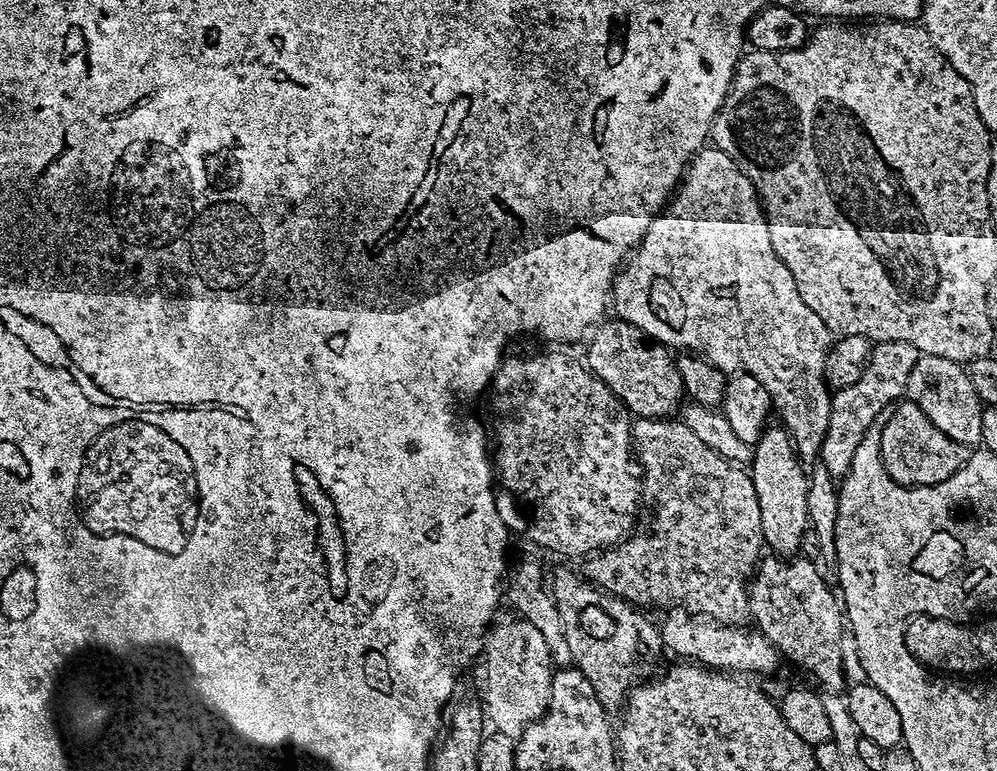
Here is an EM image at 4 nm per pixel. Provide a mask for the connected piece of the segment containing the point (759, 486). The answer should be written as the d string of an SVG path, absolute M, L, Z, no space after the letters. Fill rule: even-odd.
M783 426L777 428L769 427L760 441L754 446L752 461L750 463L750 475L754 482L754 494L758 494L758 510L762 510L762 534L765 545L769 549L773 548L775 555L780 558L792 558L797 555L800 547L803 549L804 535L810 532L808 519L808 488L810 476L804 473L801 457L798 455L796 445L792 442L792 437L788 435L788 429Z

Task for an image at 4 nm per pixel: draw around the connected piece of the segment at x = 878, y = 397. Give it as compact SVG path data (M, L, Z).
M876 344L871 349L860 380L835 393L830 426L818 450L819 459L824 459L823 471L833 478L848 475L862 438L870 426L877 423L905 395L908 375L914 370L921 355L917 348L909 344Z

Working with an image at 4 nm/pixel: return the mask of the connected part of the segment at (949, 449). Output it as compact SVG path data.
M907 398L901 399L887 413L880 429L880 461L888 471L889 478L896 477L896 479L905 482L909 488L934 488L937 484L946 482L957 472L967 468L973 455L971 447L963 445L962 442L951 440L922 412L919 406Z

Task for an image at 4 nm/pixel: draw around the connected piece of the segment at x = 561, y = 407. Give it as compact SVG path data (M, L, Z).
M544 352L541 356L512 356L501 363L500 369L492 378L490 397L492 396L492 428L490 424L490 444L494 449L494 476L508 492L521 496L526 503L532 504L532 525L528 536L537 549L545 548L548 552L557 552L560 556L580 556L588 558L625 541L633 535L636 524L636 511L642 504L642 484L634 471L634 445L632 443L633 421L630 413L614 393L594 376L583 363L571 360L560 352Z

